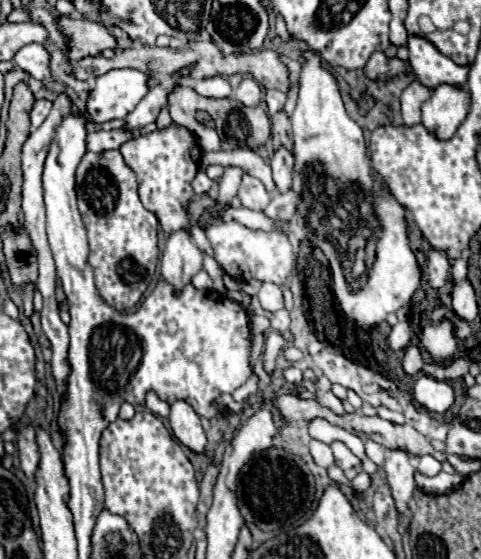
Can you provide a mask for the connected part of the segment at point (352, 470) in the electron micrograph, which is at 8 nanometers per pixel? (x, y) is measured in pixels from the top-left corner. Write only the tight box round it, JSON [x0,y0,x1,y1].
[330,441,362,479]

